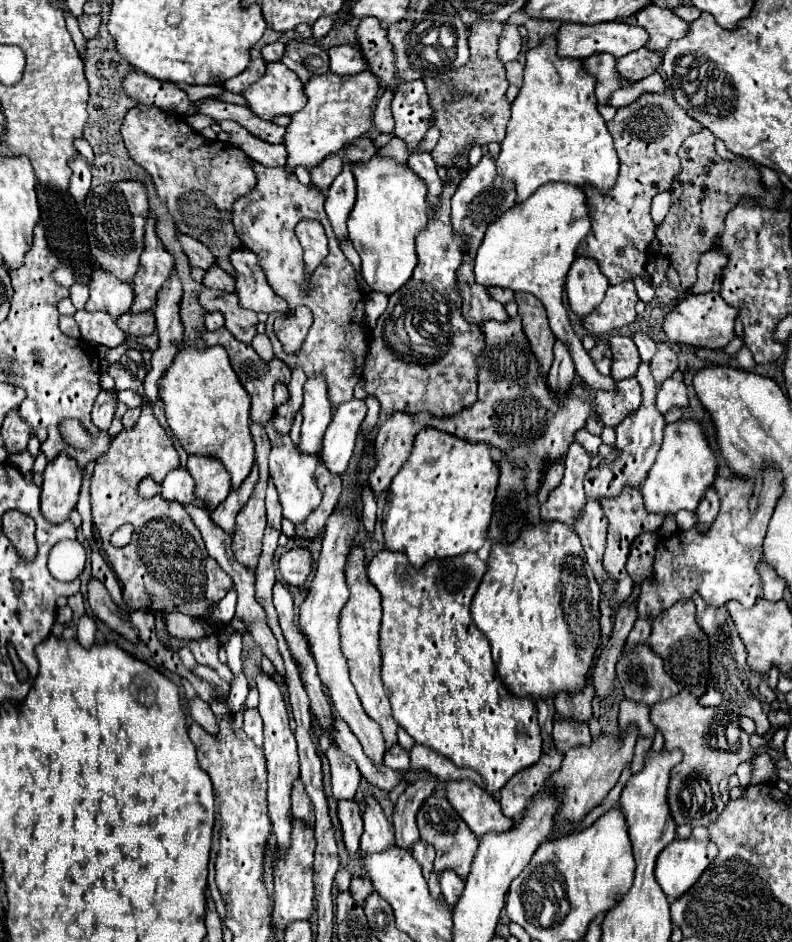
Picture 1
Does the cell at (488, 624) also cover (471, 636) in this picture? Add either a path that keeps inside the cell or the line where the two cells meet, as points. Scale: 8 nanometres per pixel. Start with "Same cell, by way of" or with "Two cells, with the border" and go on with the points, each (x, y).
Two cells, with the border (487, 570), (471, 602), (470, 611), (475, 626), (485, 634), (491, 643), (492, 659), (496, 673), (502, 682)

